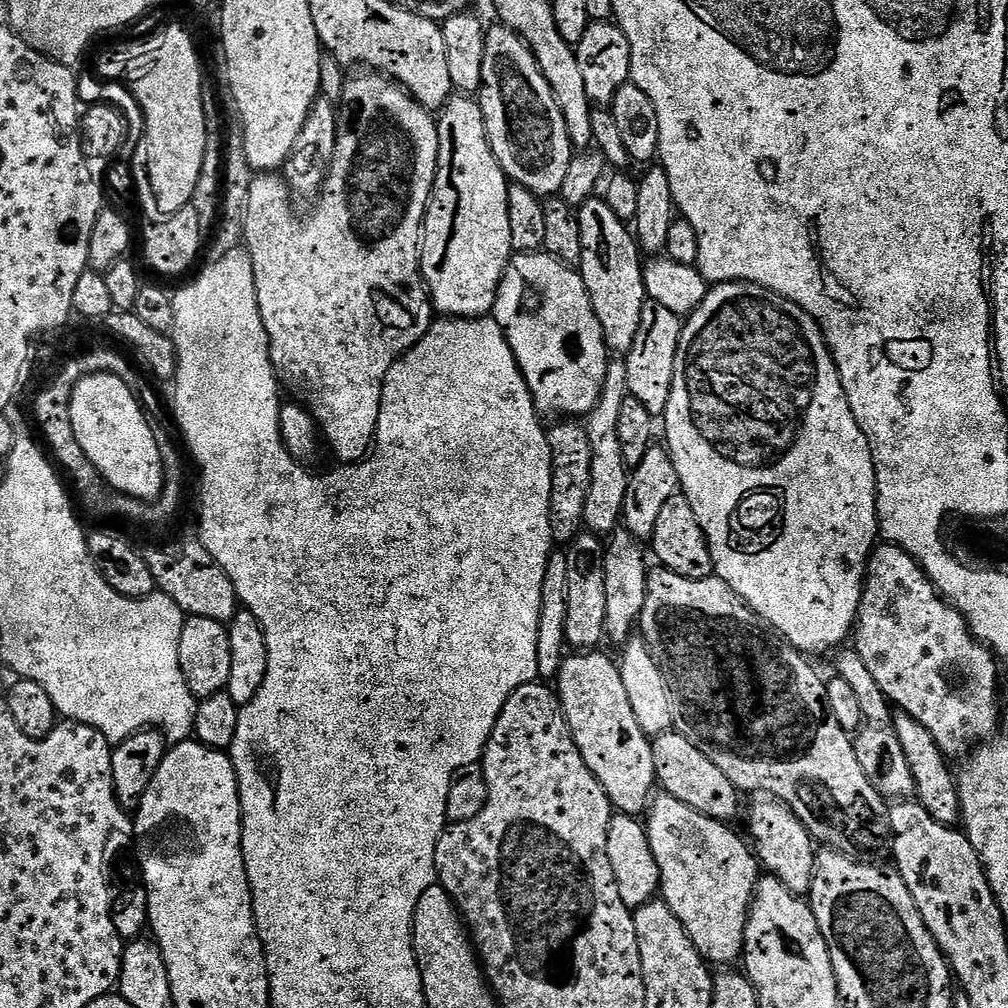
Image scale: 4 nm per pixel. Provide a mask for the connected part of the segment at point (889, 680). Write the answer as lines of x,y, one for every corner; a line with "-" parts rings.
881,543
868,560
864,596
856,616
854,650
866,662
874,682
897,709
907,712
938,742
949,758
967,757
977,746
993,739
1000,724
1000,668
991,648
981,644
968,627
968,620
953,608
932,584
924,568
904,548

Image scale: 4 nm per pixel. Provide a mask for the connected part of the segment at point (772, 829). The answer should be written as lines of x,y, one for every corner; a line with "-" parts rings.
760,798
752,808
754,855
767,875
778,878
796,896
807,897
816,879
817,845
802,822
779,800

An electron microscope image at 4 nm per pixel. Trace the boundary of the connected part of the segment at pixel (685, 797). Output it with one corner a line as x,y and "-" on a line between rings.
675,730
663,732
652,740
652,753
659,787
667,795
678,798
678,802
686,802
686,806
698,810
698,814
706,814
715,820
732,822
736,811
740,808
741,793
730,782
730,778
726,778
726,774
722,774
722,770
714,766
714,762
710,762
710,758
706,758
706,754
702,754
702,750
694,746
694,742
690,742
690,738
686,738
681,732

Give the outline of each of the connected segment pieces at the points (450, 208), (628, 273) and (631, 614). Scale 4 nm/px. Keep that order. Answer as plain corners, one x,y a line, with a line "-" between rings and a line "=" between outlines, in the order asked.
460,94
444,105
438,116
438,170
428,213
424,216
424,235
420,245
420,269
433,309
441,317
475,320
484,318
495,309
496,295
508,261
512,259
510,210
508,209
509,179
505,176
486,134
486,122
479,103
=
603,198
586,201
579,208
578,215
584,247
578,265
580,277
590,294
594,314
598,314
598,322
602,322
602,334
608,344
609,353
626,354
638,338
642,306
646,299
640,246
629,225
620,220
614,210
610,210
=
627,530
611,533
604,549
606,562
606,626
607,639
619,646
627,645
633,639
642,614
642,606
646,606
646,590
650,563
644,557
645,545
638,541

